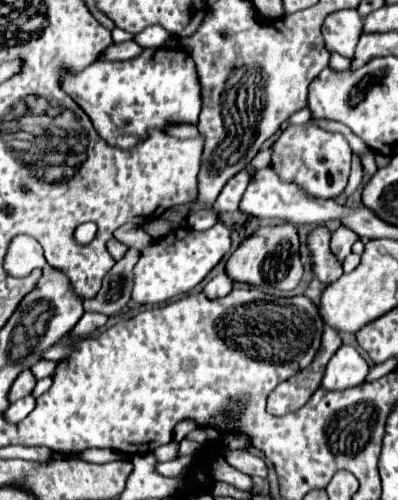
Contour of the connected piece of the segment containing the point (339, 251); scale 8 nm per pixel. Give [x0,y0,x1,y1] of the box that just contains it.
[331,226,357,264]

